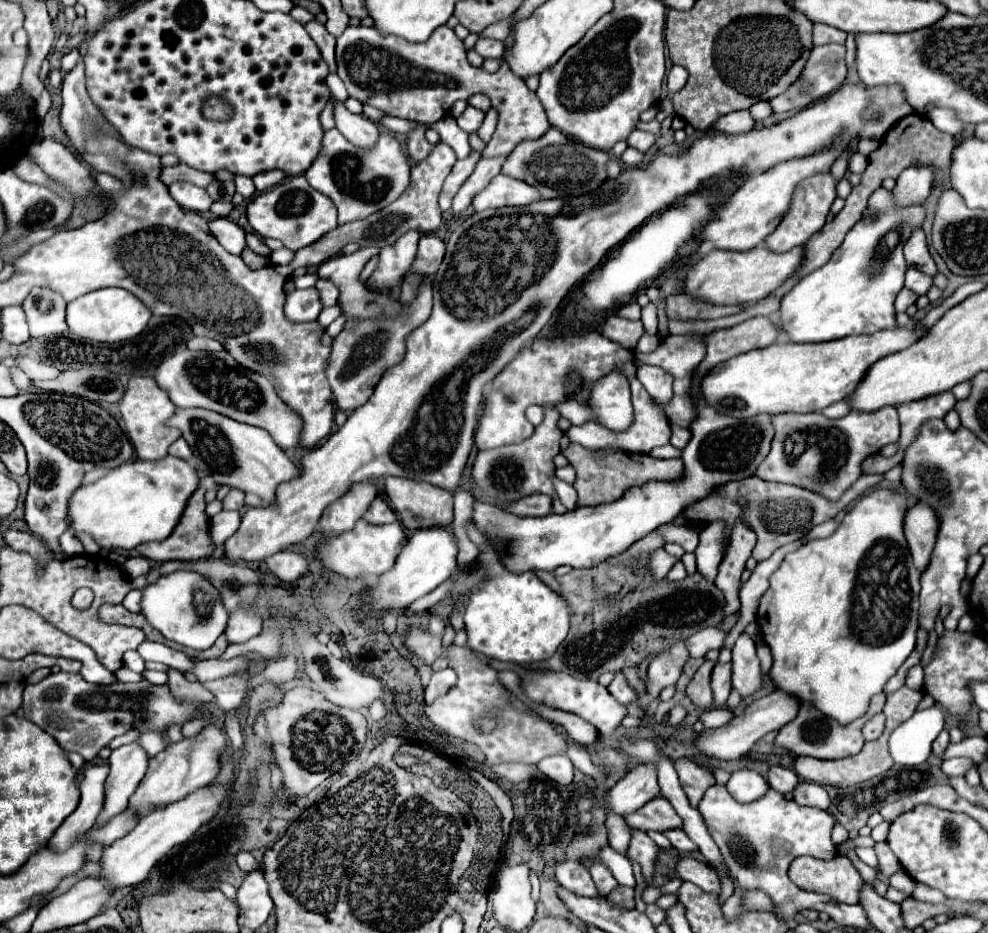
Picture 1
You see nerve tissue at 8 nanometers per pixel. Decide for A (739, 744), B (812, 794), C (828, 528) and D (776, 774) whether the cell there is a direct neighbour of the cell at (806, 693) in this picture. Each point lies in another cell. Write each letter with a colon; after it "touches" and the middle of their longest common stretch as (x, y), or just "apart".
A: touches (789, 694)
B: apart
C: touches (829, 535)
D: apart

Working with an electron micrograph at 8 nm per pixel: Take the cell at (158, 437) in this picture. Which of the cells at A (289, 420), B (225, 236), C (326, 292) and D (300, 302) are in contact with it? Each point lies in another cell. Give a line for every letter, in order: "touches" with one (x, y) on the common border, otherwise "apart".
A: touches (166, 391)
B: apart
C: apart
D: apart

